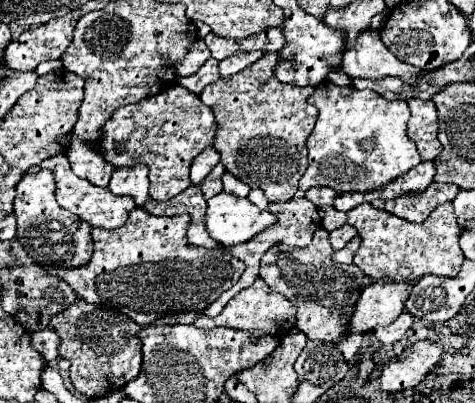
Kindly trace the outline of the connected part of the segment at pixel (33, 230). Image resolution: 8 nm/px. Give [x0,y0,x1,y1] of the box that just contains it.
[15,169,93,267]

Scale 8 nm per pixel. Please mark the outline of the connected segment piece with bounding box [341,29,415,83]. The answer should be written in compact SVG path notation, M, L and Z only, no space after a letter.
M367 29L359 35L357 45L343 53L341 69L351 77L381 79L387 75L395 75L405 79L407 83L411 79L413 83L413 77L411 77L413 73L409 73L409 69L415 69L415 67L399 61L389 49L385 49L385 43L381 41L379 31Z

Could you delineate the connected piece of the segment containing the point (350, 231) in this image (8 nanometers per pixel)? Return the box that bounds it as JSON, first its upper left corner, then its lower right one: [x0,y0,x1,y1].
[329,225,357,251]

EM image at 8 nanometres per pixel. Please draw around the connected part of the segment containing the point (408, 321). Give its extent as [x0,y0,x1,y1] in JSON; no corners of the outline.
[375,313,413,343]

